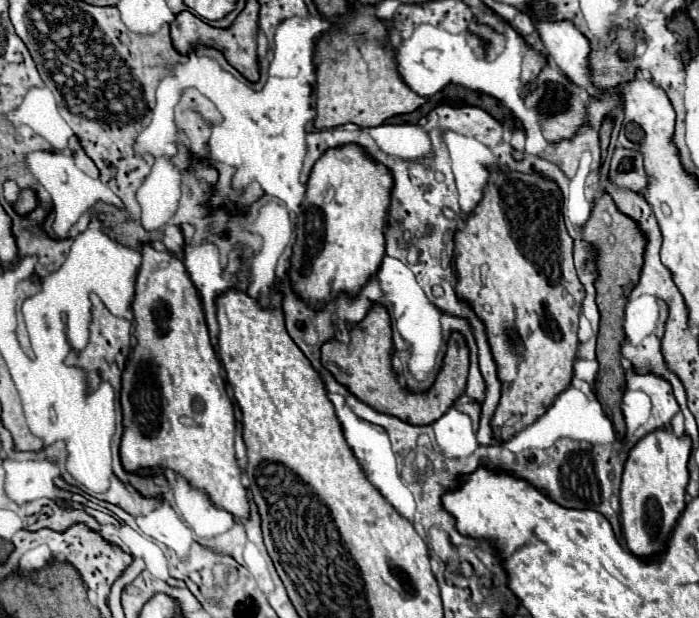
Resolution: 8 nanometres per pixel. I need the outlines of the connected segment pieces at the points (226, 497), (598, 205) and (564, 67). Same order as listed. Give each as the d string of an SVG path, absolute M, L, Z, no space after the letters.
M143 244L141 254L143 262L137 274L133 300L137 346L133 348L133 360L127 362L123 372L121 390L125 424L125 434L121 440L121 462L129 472L163 472L165 468L171 468L173 472L203 488L211 502L223 506L237 520L243 520L249 516L249 502L247 490L241 484L241 470L233 450L235 416L225 392L225 382L221 378L221 364L215 358L209 340L203 302L183 264L181 254L171 250L155 250L153 244Z
M603 192L595 204L593 212L583 228L583 236L597 246L597 262L599 262L599 280L597 280L597 304L601 312L601 326L599 326L599 338L597 338L597 360L599 360L599 376L595 380L595 394L599 402L603 404L605 414L613 420L617 438L623 438L625 434L625 418L621 412L621 398L625 390L625 370L621 366L621 344L625 340L623 334L623 320L625 320L625 304L629 300L631 290L635 288L641 268L643 268L643 256L647 238L641 230L641 226L627 214L623 214L613 198Z
M535 22L535 28L541 34L549 58L561 68L561 72L575 84L585 86L591 96L599 96L595 86L589 82L587 38L569 22Z

